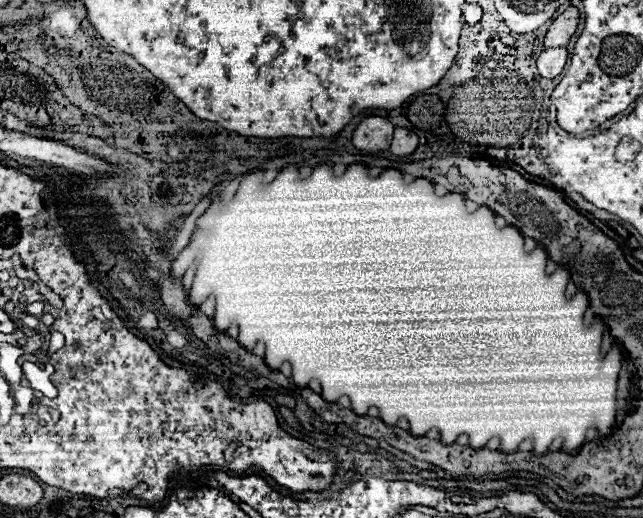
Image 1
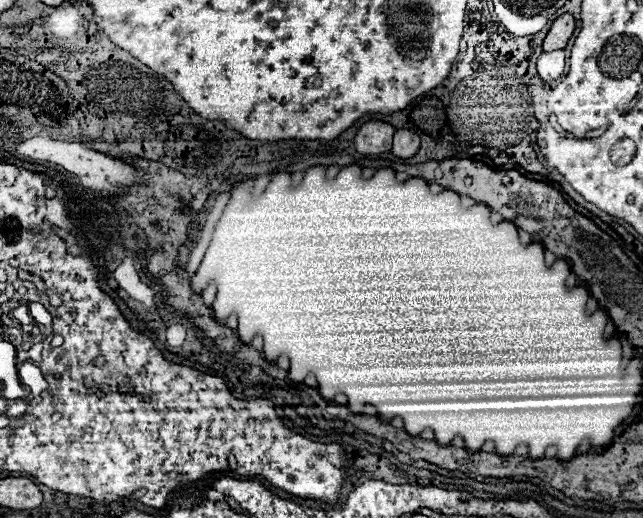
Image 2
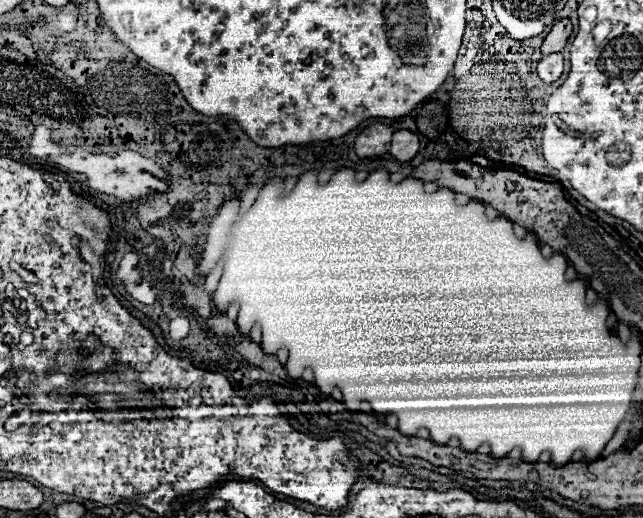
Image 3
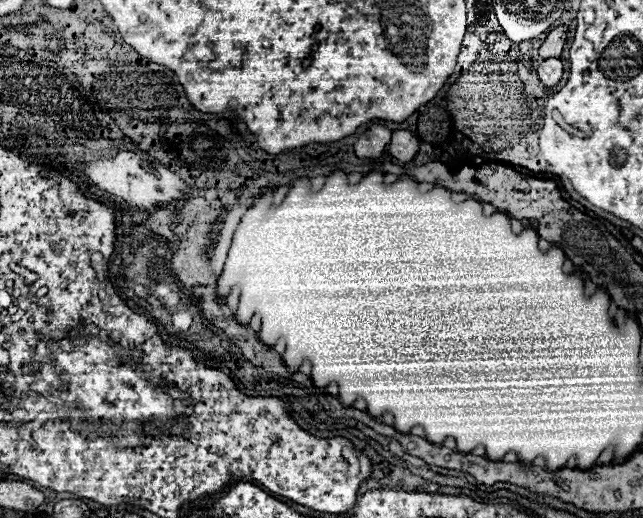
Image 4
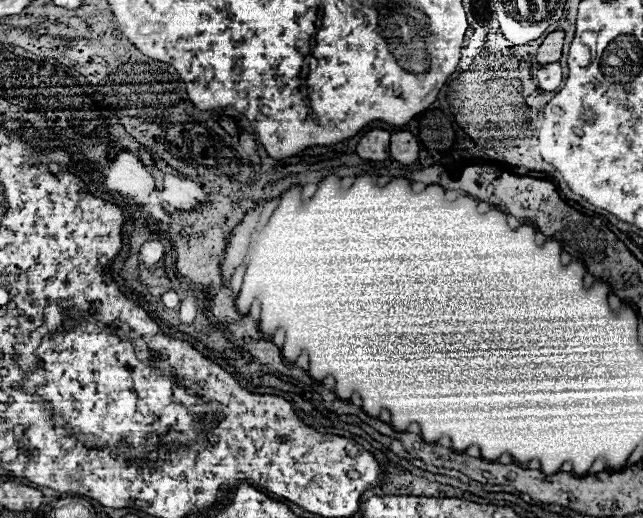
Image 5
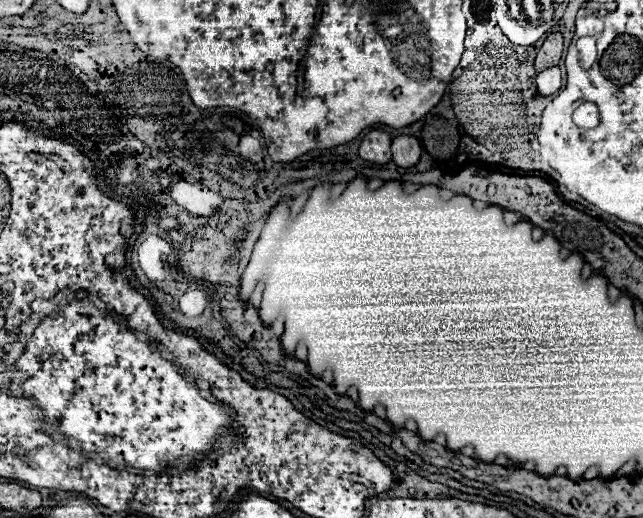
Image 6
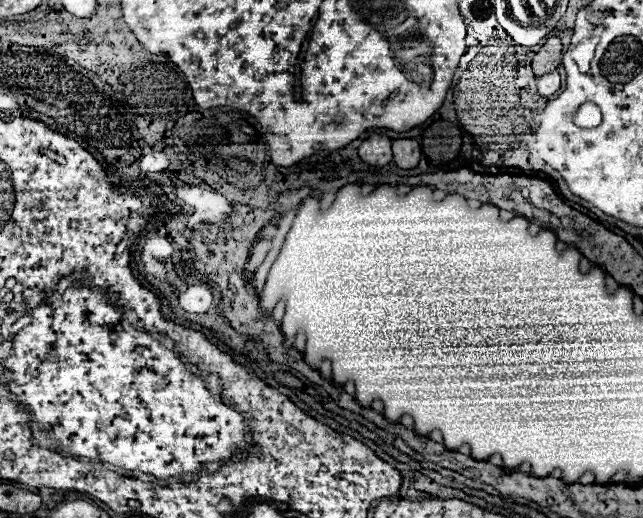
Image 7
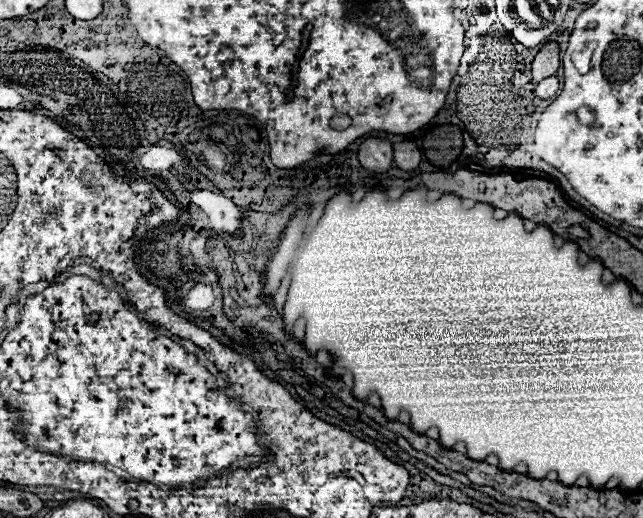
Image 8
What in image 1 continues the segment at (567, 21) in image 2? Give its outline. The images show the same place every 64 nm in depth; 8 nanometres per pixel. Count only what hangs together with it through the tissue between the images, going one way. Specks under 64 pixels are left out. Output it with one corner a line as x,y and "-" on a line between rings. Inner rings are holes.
568,8
566,12
562,12
550,26
546,38
544,38
544,46
546,48
554,48
554,46
566,46
568,40
572,38
572,34
576,32
578,26
578,10
576,8

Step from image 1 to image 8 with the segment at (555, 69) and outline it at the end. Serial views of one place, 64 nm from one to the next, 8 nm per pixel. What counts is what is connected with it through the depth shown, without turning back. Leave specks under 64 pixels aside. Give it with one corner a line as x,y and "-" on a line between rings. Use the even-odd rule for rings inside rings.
554,76
554,78
546,78
544,82
540,82
538,86
536,86
536,96
538,98
542,98
542,100
546,100
546,98
552,98
556,92
558,92
558,78

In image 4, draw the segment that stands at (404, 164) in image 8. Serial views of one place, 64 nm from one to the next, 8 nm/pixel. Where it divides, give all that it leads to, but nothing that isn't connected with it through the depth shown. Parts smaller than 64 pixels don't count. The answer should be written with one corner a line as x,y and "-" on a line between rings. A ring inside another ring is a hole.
398,130
398,132
392,132
392,142
388,146
388,152
400,162
410,162
418,154
418,146
420,146
420,140
412,132

